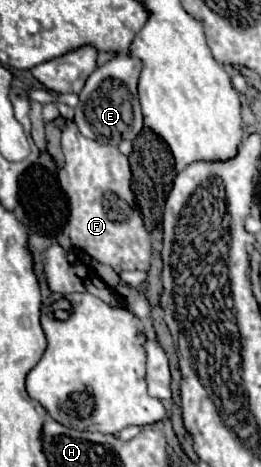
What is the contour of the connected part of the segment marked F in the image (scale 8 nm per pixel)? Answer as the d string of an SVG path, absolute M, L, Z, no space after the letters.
M65 121L61 149L65 155L65 167L59 171L59 183L69 197L71 213L67 227L71 243L85 249L99 263L113 267L117 273L135 269L147 271L151 259L151 241L133 201L127 157L117 147L101 145L79 135L75 121Z

